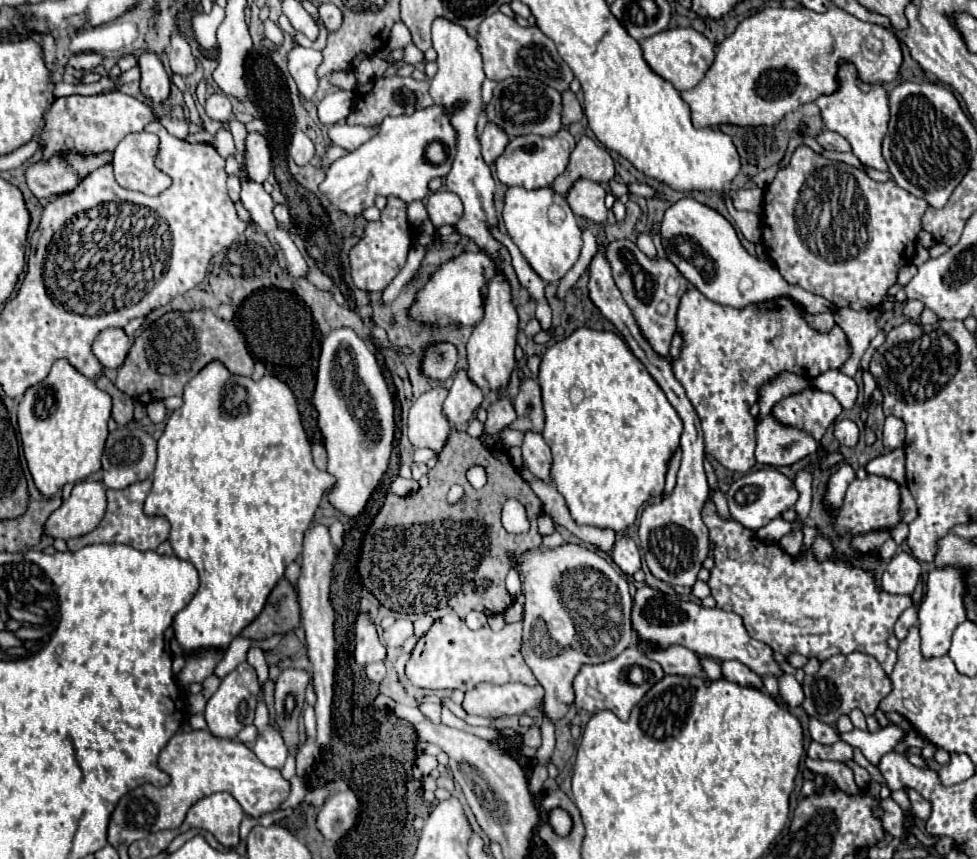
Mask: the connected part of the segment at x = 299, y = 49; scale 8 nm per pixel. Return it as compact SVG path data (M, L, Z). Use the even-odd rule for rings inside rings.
M295 46L287 52L287 66L289 72L293 76L293 80L297 82L299 94L309 100L317 86L319 86L319 78L317 78L317 68L323 64L323 54L313 50L313 48L303 48L303 46Z

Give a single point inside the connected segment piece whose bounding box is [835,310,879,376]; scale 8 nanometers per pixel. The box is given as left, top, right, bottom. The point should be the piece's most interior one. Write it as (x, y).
(861, 327)

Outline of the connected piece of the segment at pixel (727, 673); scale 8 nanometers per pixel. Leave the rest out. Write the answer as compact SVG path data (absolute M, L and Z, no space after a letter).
M737 660L721 662L721 670L723 670L723 676L731 682L737 682L737 684L743 684L743 686L753 686L753 688L763 688L761 678L755 672L747 670L747 666L743 666Z

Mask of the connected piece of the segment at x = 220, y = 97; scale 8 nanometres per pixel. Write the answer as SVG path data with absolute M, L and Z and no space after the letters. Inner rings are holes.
M213 94L213 96L209 96L207 102L205 102L205 114L207 114L209 118L219 120L219 122L225 124L225 122L233 116L229 98L227 98L225 94Z

